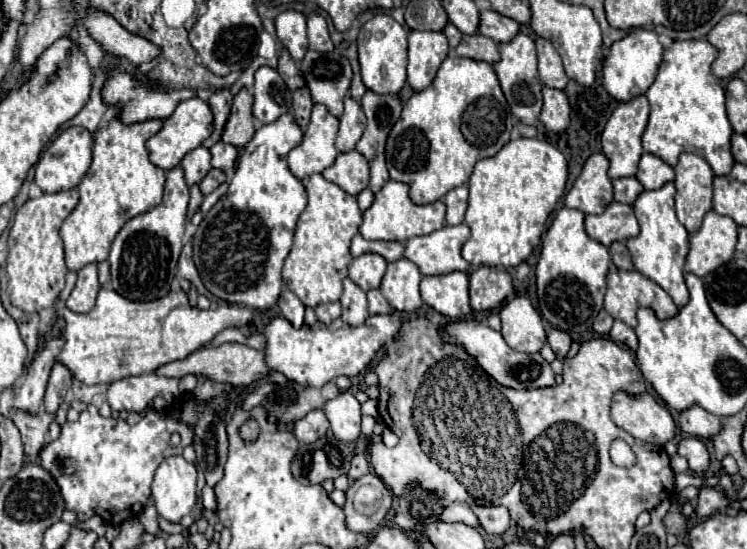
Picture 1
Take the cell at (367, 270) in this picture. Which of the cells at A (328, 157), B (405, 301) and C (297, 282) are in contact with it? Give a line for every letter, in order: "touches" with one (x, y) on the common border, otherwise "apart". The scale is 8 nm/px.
A: apart
B: touches (383, 274)
C: touches (348, 266)

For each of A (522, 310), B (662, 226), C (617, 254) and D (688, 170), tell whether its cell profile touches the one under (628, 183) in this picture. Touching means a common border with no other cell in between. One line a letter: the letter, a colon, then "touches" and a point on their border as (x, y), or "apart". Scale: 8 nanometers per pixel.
A: apart
B: touches (637, 196)
C: apart
D: apart

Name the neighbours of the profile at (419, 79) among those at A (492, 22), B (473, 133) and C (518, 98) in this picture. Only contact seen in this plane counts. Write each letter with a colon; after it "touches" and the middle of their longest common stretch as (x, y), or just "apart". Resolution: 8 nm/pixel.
A: apart
B: touches (434, 75)
C: apart

